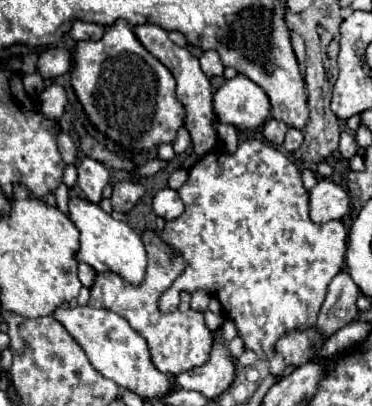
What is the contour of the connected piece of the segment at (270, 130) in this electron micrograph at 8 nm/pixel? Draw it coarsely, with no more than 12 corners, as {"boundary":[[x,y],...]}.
{"boundary":[[275,118],[263,124],[263,136],[269,144],[281,146],[287,124]]}

